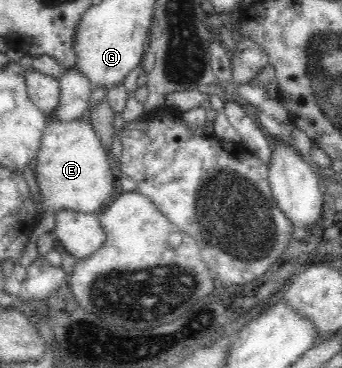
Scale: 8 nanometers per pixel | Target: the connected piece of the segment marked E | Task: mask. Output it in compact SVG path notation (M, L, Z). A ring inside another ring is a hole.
M50 117L41 138L38 162L34 168L46 212L29 236L37 240L41 234L51 232L55 216L61 210L93 214L101 211L105 200L113 192L109 160L106 148L102 146L97 131L87 117L70 121Z

